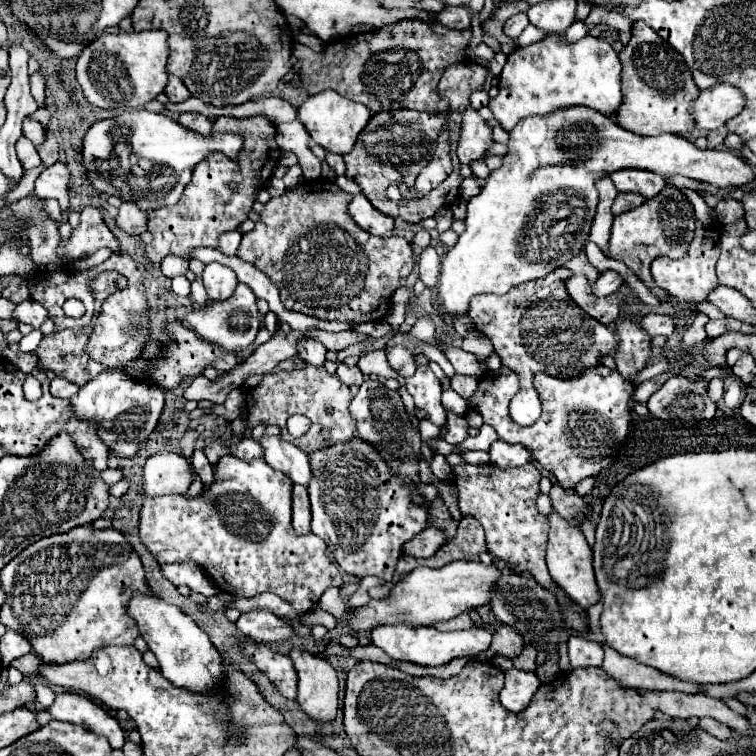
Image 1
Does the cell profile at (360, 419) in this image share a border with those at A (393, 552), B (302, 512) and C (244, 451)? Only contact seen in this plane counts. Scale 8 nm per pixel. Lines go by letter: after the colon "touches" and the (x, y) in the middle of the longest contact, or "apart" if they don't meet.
A: touches (390, 472)
B: apart
C: apart

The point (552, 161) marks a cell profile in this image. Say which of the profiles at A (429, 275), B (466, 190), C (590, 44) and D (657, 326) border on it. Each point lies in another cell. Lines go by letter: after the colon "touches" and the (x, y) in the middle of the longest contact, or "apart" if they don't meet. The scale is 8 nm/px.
A: touches (437, 274)
B: touches (474, 195)
C: touches (559, 109)
D: apart

